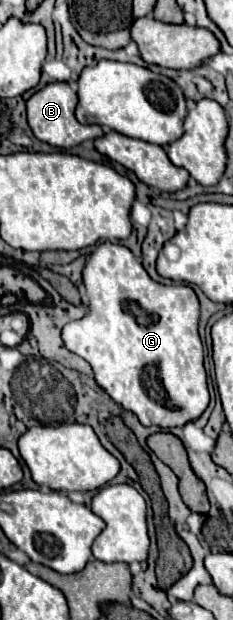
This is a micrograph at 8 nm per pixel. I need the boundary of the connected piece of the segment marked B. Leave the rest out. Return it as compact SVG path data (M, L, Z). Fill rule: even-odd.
M52 82L46 84L42 90L38 90L36 94L32 94L26 102L28 108L28 124L34 132L34 136L42 142L48 142L52 146L58 148L72 148L84 140L94 140L98 136L104 134L104 130L98 124L80 124L74 118L74 108L76 108L78 96L76 92L66 84L66 82Z

